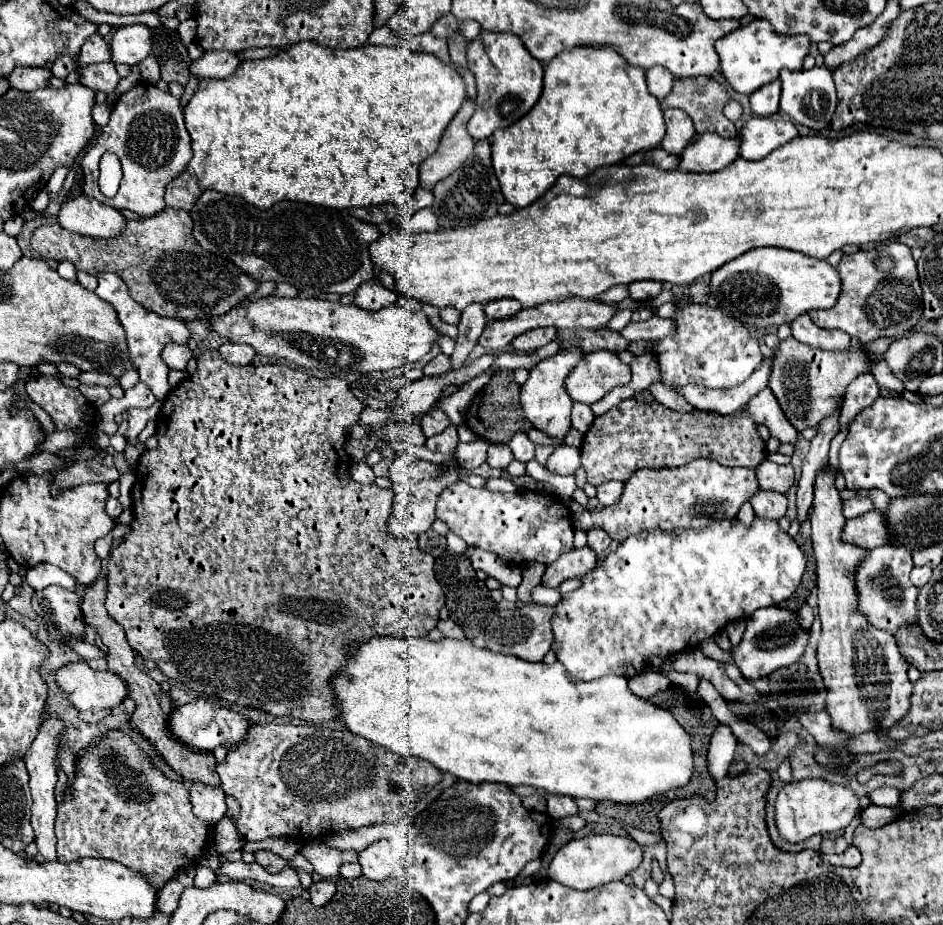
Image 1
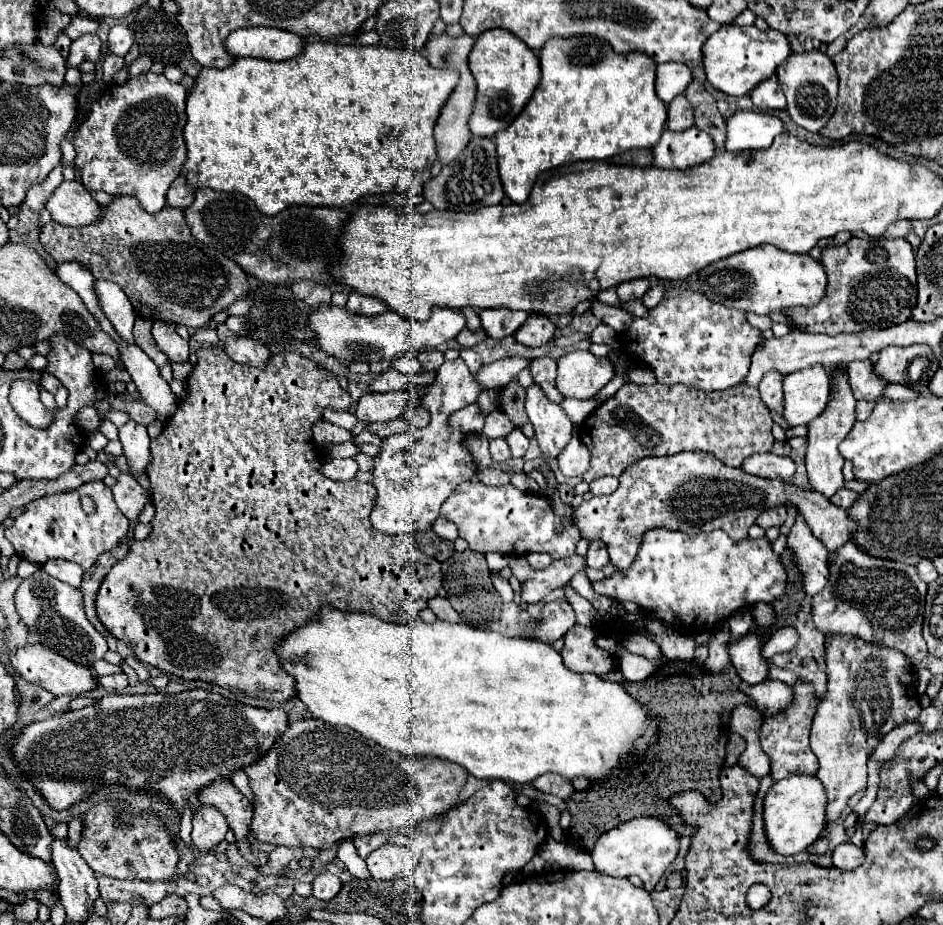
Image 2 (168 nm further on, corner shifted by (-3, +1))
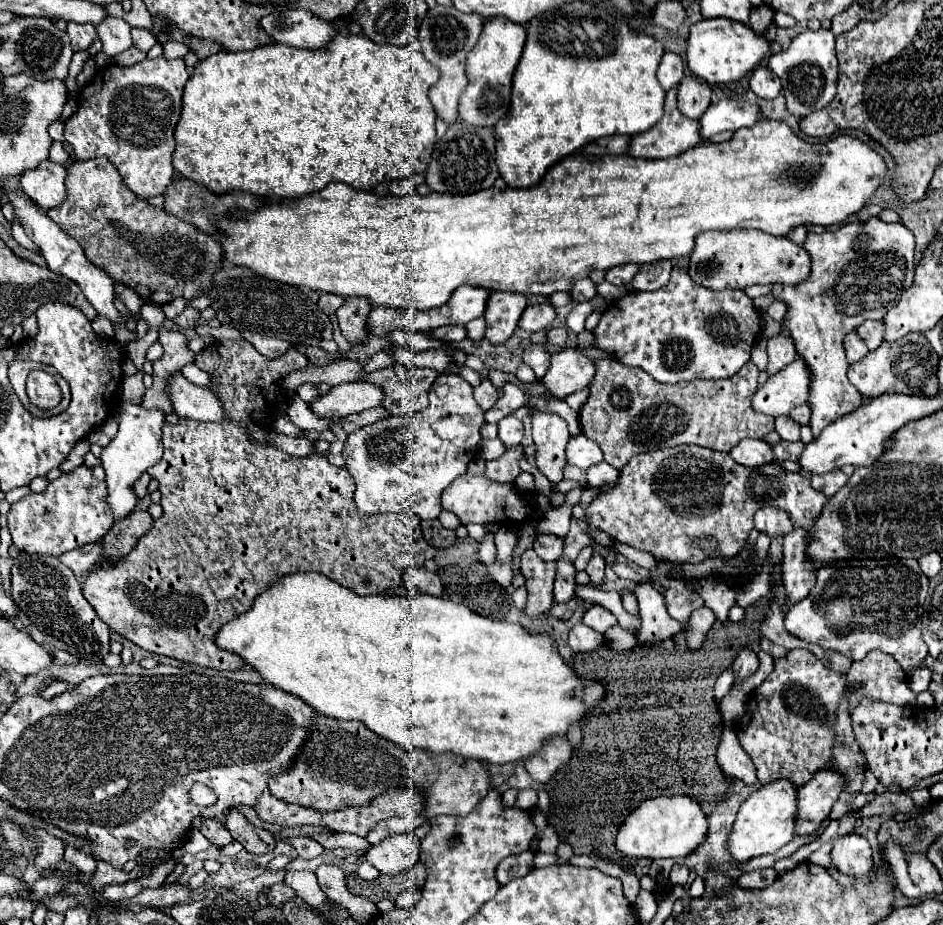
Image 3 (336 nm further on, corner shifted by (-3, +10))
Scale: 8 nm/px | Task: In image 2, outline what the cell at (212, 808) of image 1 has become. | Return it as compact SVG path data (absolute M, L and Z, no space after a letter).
M203 806L199 814L193 816L193 844L197 846L197 852L203 854L209 848L217 846L221 840L225 840L229 826L221 814L213 806Z

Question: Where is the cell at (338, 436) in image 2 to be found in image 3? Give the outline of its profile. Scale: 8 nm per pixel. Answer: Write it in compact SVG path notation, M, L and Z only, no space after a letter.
M367 381L341 383L323 397L319 397L312 404L312 409L317 417L331 417L333 421L339 421L353 413L381 407L383 397L385 397L383 389L375 383L367 383Z

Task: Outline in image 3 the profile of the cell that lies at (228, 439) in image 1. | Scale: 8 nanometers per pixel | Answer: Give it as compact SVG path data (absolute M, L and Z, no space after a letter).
M239 339L239 341L215 341L213 345L205 347L203 353L199 353L195 357L195 365L199 369L203 369L209 377L211 377L211 385L209 389L219 397L223 411L225 411L225 421L223 423L203 423L203 421L195 421L195 419L179 419L179 423L175 425L165 425L163 427L163 447L165 453L161 457L159 463L155 463L151 469L147 469L147 473L159 481L159 491L161 491L161 507L163 507L163 515L159 519L153 521L153 527L137 541L135 549L119 563L115 563L109 569L95 569L87 575L87 579L83 581L83 595L85 599L93 605L95 613L99 615L101 621L107 623L107 627L115 633L119 633L121 637L133 641L135 645L139 645L141 649L155 653L155 655L167 655L167 657L175 657L183 663L193 663L199 667L211 667L211 669L223 669L223 671L251 671L251 667L243 661L243 657L235 655L235 653L227 653L227 649L221 649L215 639L219 629L237 619L239 615L243 615L247 609L251 609L251 603L255 603L255 599L265 593L267 589L273 587L273 583L279 581L279 577L283 579L285 575L291 573L321 573L327 579L347 587L349 591L357 593L357 595L387 595L391 589L397 587L405 587L403 575L405 569L409 567L423 567L425 561L435 557L435 547L427 545L427 541L421 535L421 527L419 527L419 519L415 515L365 515L359 513L353 501L353 493L355 493L355 479L347 473L345 467L335 467L331 465L327 459L323 457L309 457L309 459L297 459L291 455L285 455L279 447L271 447L271 445L259 445L251 439L251 435L247 433L247 423L259 423L259 425L267 425L271 427L273 419L281 413L281 405L285 405L289 401L289 393L283 387L285 377L291 371L303 371L311 365L311 361L295 351L289 349L285 355L277 357L277 359L267 359L263 355L259 355L253 345L247 345L247 341Z

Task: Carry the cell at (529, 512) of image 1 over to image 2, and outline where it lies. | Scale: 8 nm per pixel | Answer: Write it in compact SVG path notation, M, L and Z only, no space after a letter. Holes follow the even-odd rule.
M463 482L463 486L459 486L451 498L447 498L447 502L443 502L441 506L441 516L451 520L457 528L459 528L459 536L465 538L471 546L471 550L487 554L487 552L503 552L503 554L527 554L527 552L547 552L551 554L555 560L557 558L565 558L565 556L573 556L575 554L575 546L581 540L579 530L575 528L575 524L571 520L563 520L559 518L549 500L545 500L539 494L533 492L521 492L517 490L513 484L501 486L501 488L493 488L493 486L485 486L485 484L473 484L473 482ZM563 524L565 528L559 530L557 526Z

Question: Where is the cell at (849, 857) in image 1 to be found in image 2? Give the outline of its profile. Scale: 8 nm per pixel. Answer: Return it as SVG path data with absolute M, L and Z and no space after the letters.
M845 842L833 850L833 866L839 870L855 870L865 860L863 848L857 848L851 842Z

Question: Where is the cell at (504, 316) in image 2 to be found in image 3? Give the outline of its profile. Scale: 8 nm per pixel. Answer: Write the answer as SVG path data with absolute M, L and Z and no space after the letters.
M491 293L485 307L487 333L491 343L505 343L521 319L527 307L527 299L521 293Z

